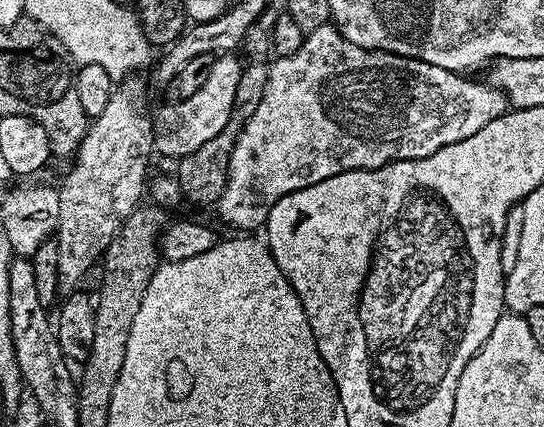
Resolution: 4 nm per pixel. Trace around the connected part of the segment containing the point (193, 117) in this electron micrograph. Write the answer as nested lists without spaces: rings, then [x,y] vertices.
[[[222,54],[217,57],[208,74],[208,82],[192,94],[192,98],[184,98],[173,102],[163,103],[158,116],[153,117],[154,121],[154,150],[160,157],[174,156],[181,158],[192,154],[192,150],[200,150],[208,138],[216,138],[234,115],[234,99],[236,98],[237,86],[243,70],[243,61],[236,58],[234,54]]]

